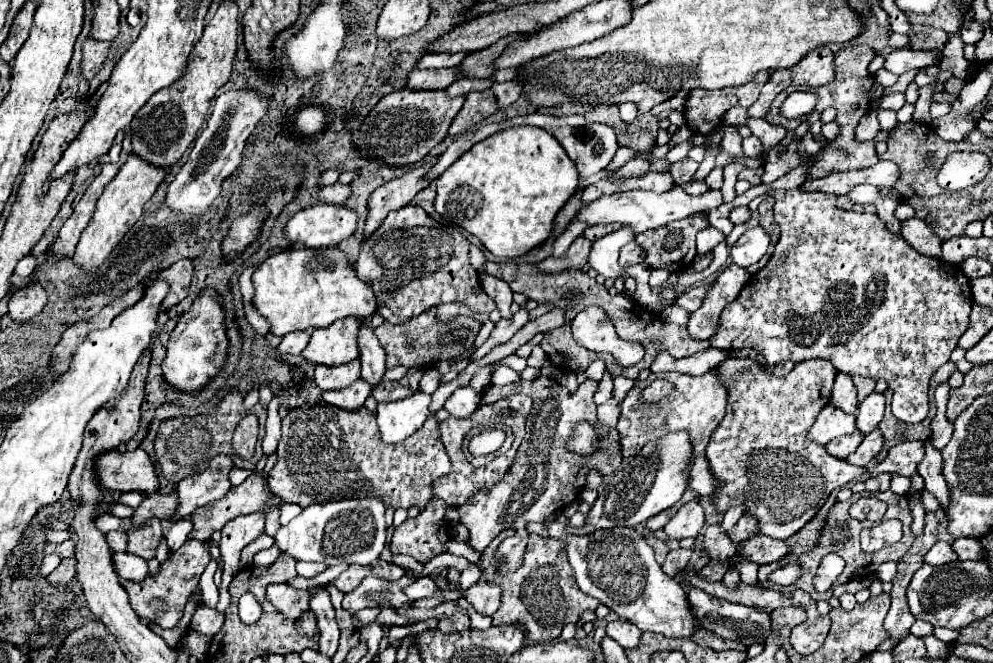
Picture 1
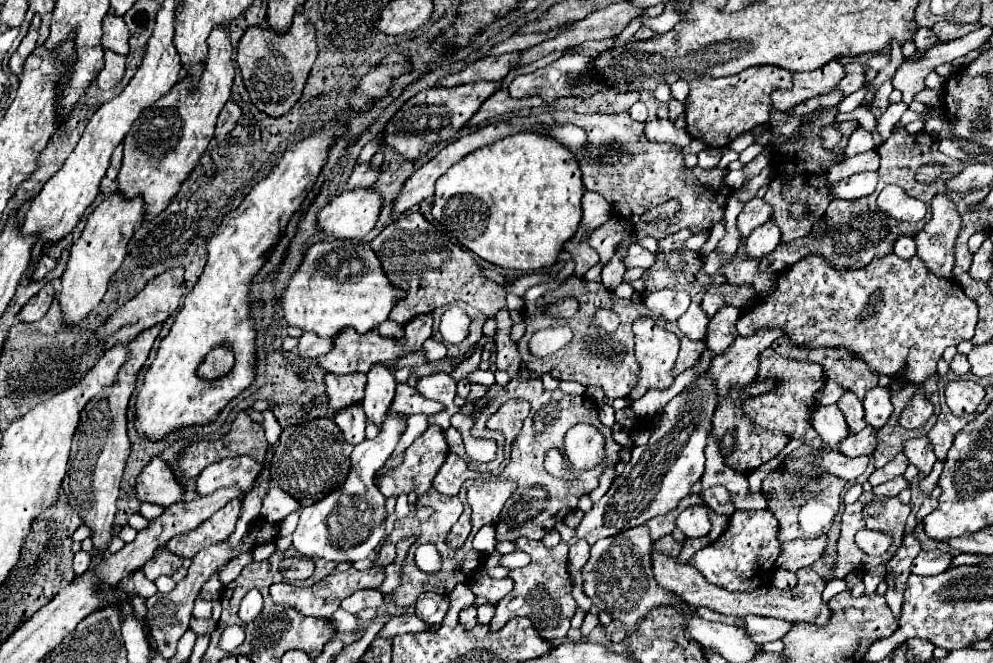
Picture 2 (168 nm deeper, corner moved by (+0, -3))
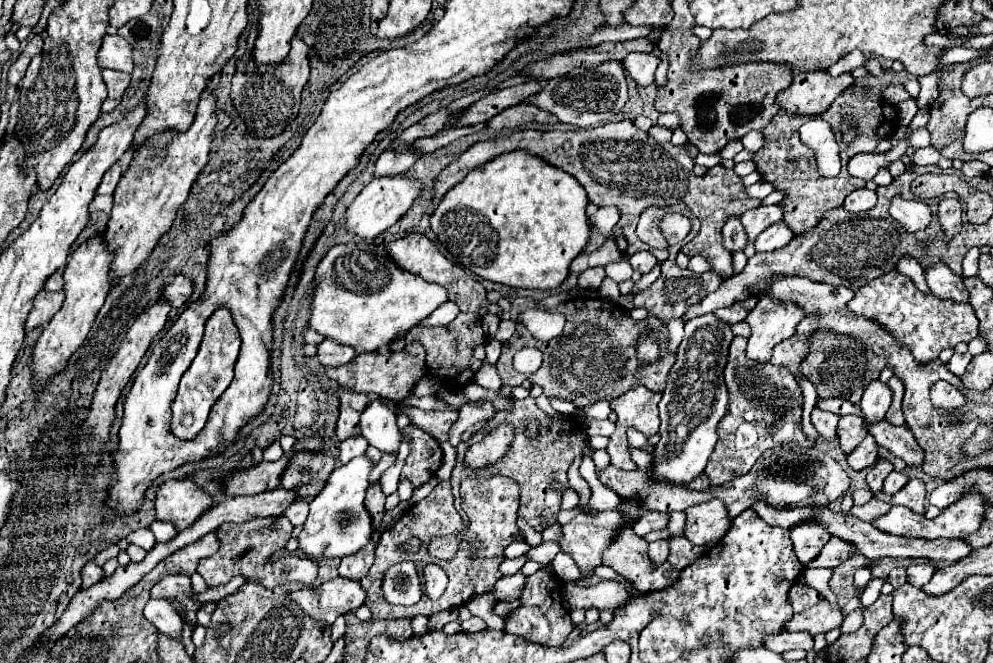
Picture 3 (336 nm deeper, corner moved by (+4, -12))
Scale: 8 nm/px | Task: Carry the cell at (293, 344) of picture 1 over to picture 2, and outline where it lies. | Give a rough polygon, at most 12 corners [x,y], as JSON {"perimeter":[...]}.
{"perimeter":[[316,333],[298,339],[302,357],[318,357],[332,349],[332,341]]}

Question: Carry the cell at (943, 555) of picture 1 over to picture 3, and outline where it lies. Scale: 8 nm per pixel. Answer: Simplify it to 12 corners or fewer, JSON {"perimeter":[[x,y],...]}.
{"perimeter":[[932,564],[908,566],[912,586],[922,588],[936,572]]}

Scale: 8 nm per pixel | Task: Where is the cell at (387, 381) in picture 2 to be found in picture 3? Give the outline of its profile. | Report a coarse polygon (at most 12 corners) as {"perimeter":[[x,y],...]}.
{"perimeter":[[380,398],[366,406],[362,436],[382,454],[398,454],[396,412]]}

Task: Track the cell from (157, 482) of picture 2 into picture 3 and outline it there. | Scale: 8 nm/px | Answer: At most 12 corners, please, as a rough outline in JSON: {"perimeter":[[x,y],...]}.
{"perimeter":[[168,480],[156,496],[158,520],[192,526],[212,496],[192,480]]}

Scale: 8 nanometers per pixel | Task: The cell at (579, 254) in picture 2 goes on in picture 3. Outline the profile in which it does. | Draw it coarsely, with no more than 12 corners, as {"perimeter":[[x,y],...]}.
{"perimeter":[[588,268],[580,274],[578,286],[598,290],[606,272],[604,268]]}

